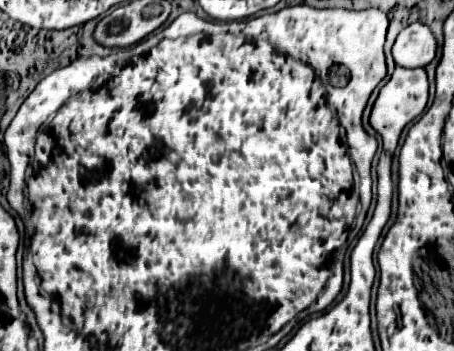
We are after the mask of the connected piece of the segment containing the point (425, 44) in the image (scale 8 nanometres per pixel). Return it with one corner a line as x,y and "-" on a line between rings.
421,22
401,30
393,44
393,58
401,68
425,68
435,58
435,52
437,42
431,30

